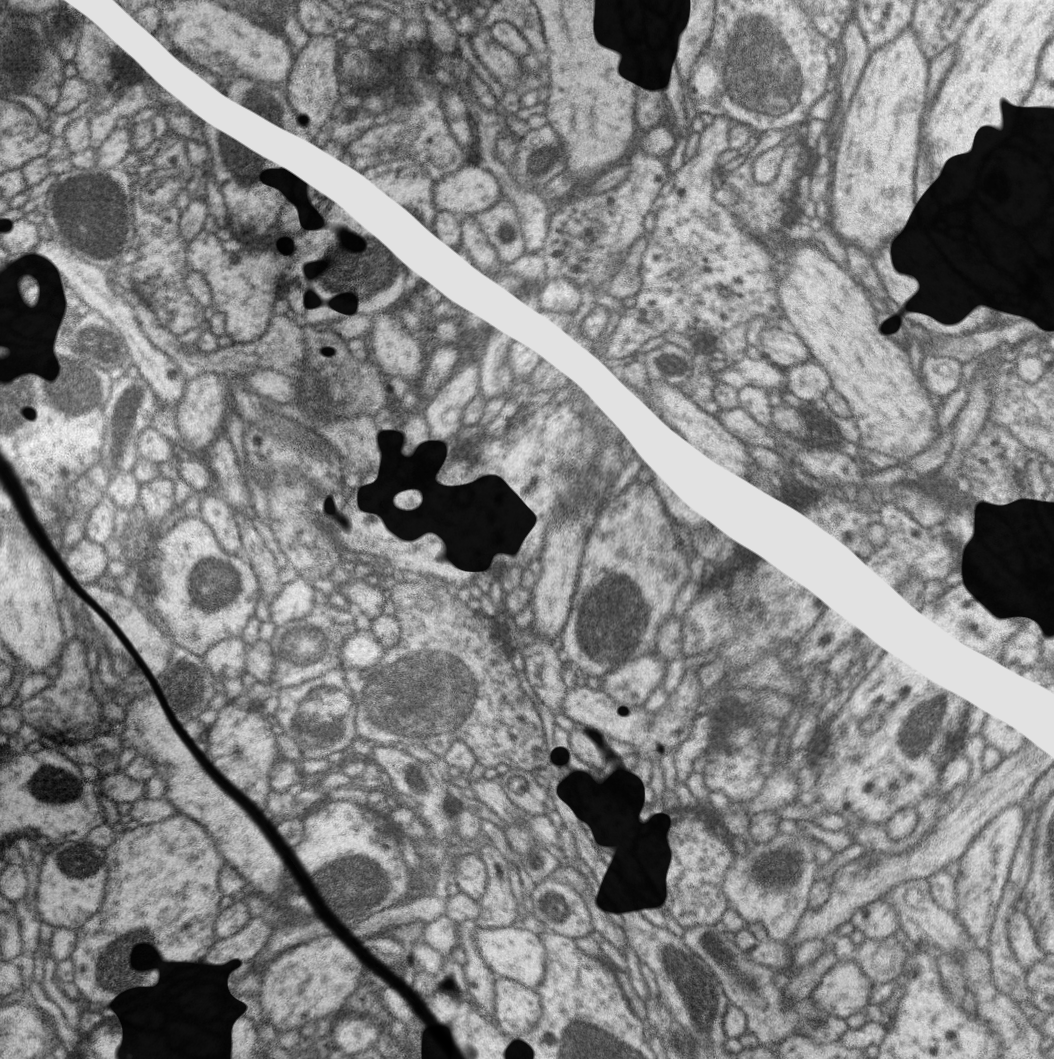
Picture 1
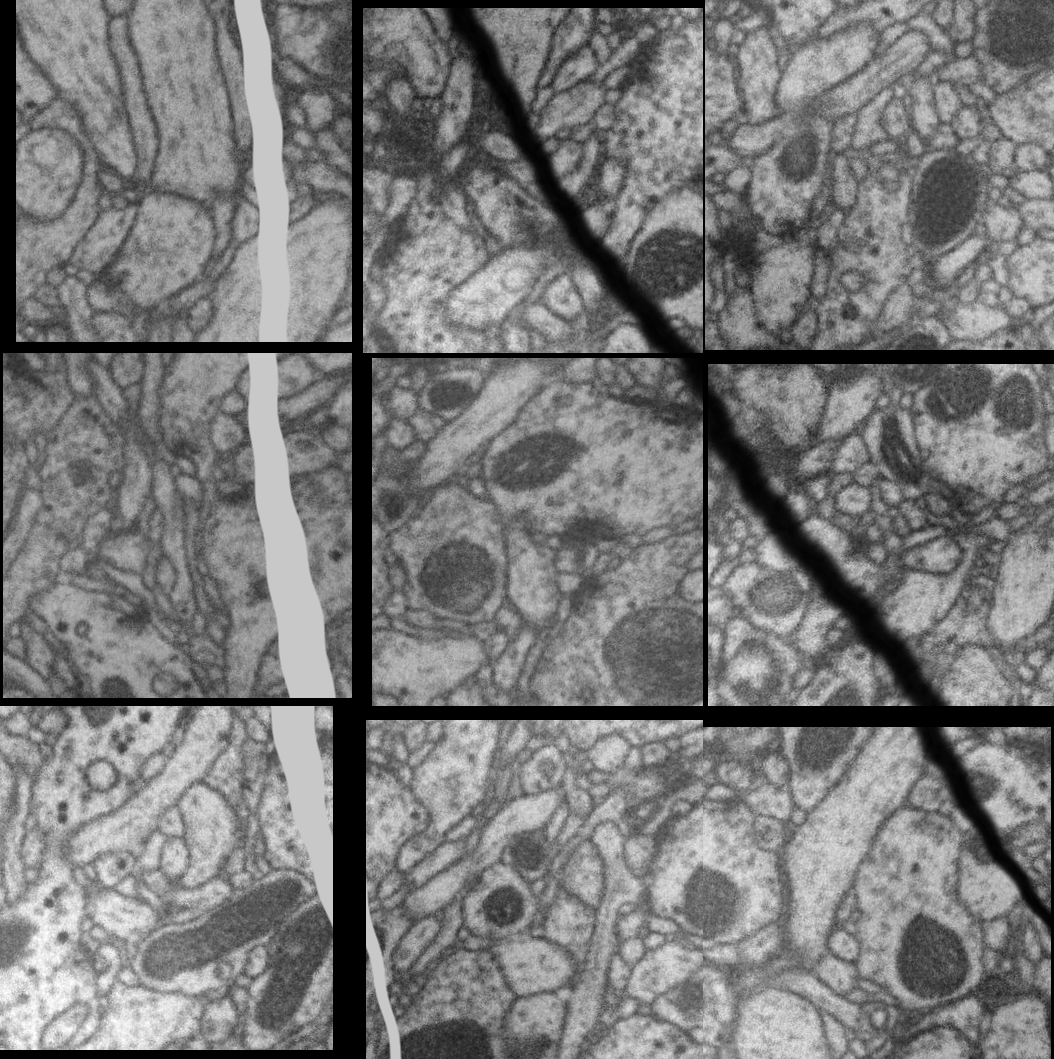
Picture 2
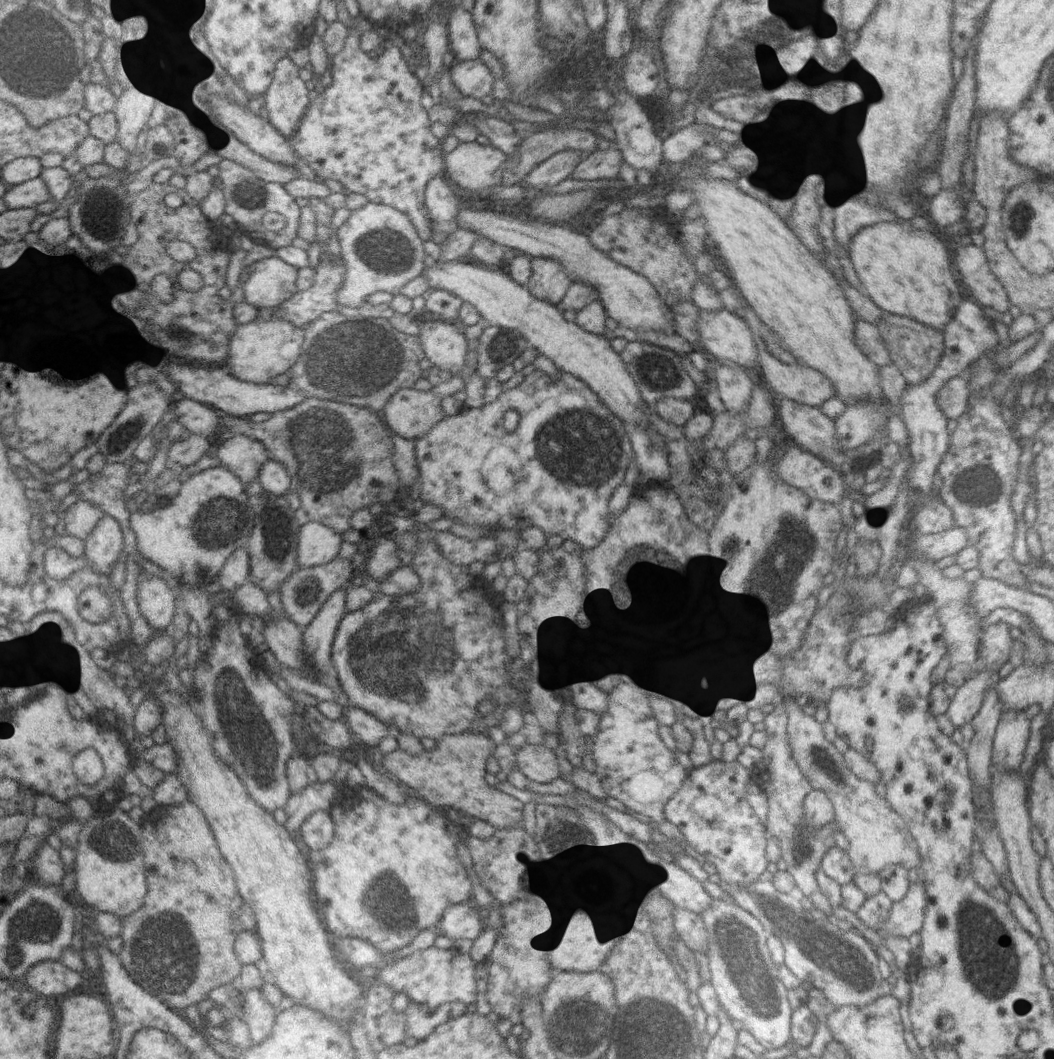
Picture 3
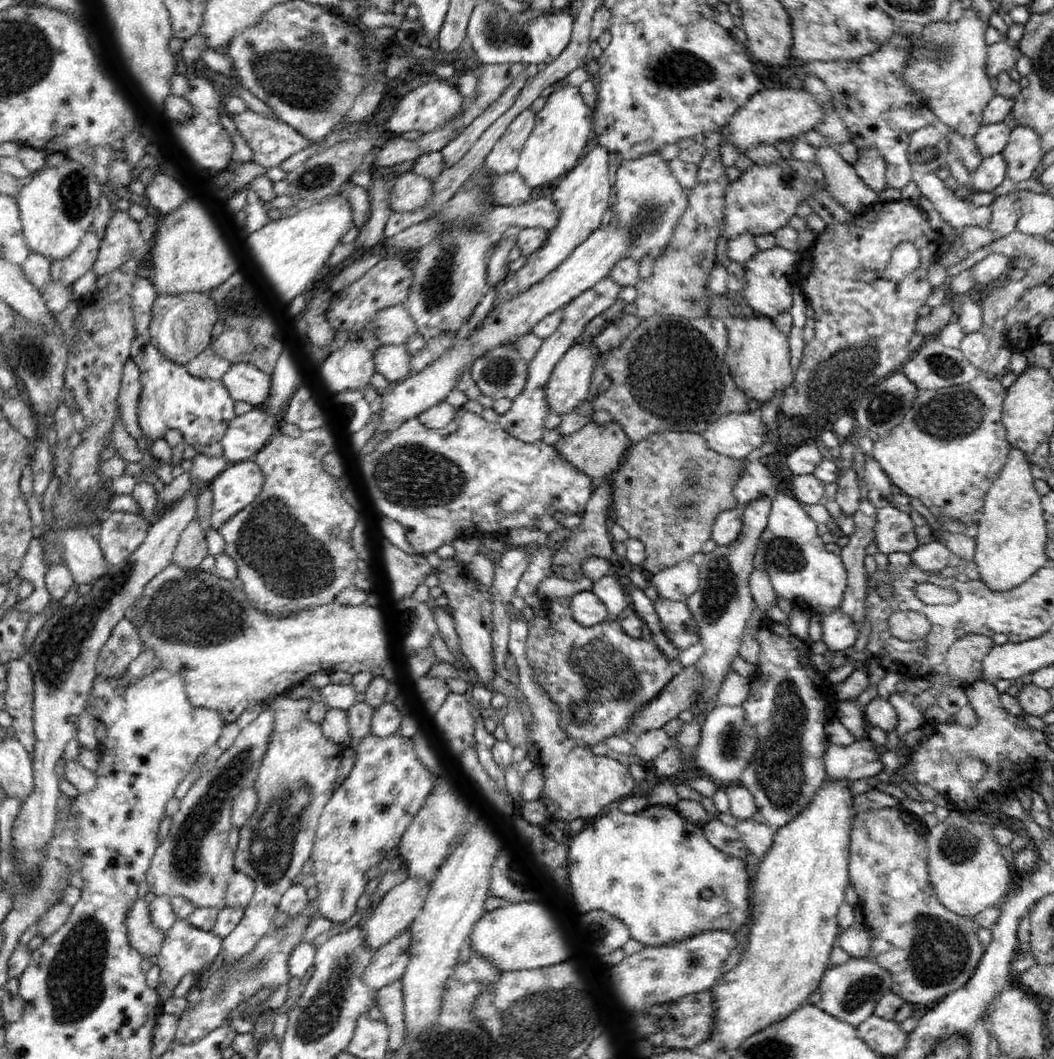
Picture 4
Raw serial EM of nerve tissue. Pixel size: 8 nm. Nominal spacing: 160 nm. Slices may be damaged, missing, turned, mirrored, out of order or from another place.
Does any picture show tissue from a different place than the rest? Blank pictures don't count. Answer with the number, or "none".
none

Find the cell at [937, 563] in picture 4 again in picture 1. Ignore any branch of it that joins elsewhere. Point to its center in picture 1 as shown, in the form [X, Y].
[86, 563]

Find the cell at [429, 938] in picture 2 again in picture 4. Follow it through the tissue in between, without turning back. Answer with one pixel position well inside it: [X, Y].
[389, 960]

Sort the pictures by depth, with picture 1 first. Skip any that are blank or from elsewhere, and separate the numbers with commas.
1, 2, 3, 4

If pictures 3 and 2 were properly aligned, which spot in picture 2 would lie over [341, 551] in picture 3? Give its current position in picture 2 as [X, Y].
[741, 563]

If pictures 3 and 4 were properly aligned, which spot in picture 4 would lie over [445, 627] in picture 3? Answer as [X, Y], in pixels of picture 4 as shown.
[557, 636]

